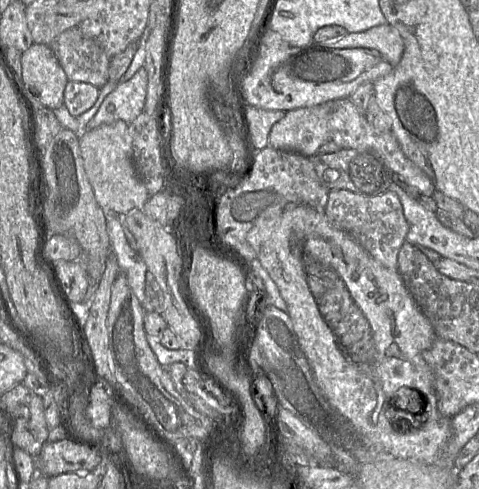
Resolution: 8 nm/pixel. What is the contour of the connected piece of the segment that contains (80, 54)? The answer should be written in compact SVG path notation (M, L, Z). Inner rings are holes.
M78 26L65 30L48 45L68 80L90 83L98 88L108 82L111 58L97 41L84 35Z

